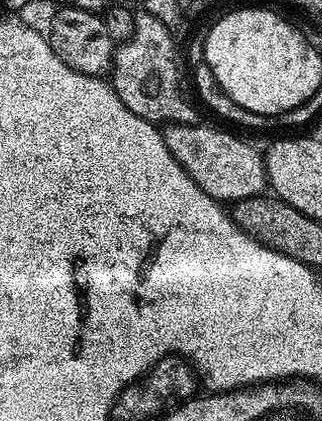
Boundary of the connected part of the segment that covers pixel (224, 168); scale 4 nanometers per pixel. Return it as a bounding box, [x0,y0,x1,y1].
[163,124,268,205]

